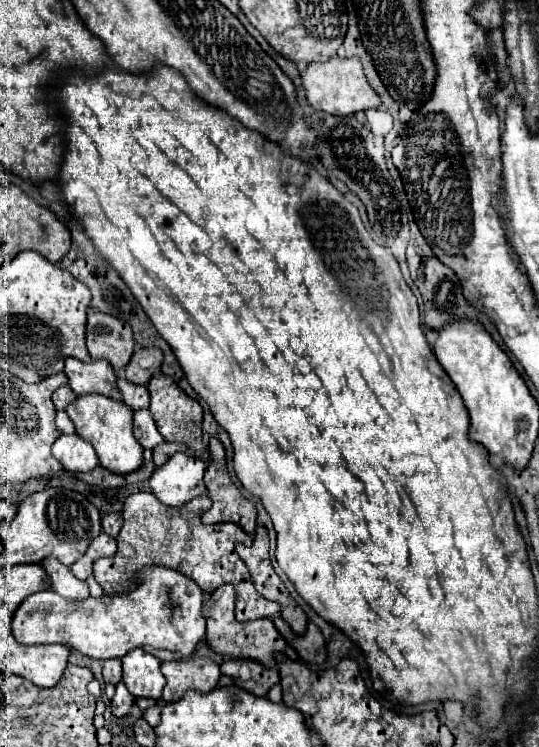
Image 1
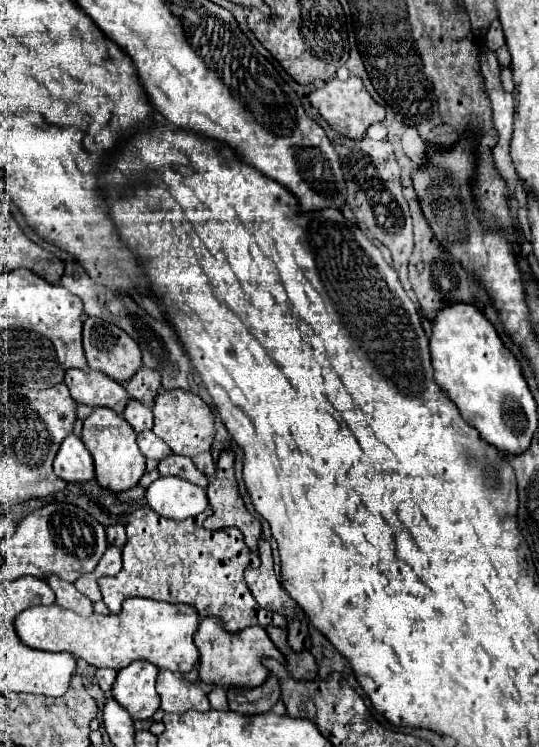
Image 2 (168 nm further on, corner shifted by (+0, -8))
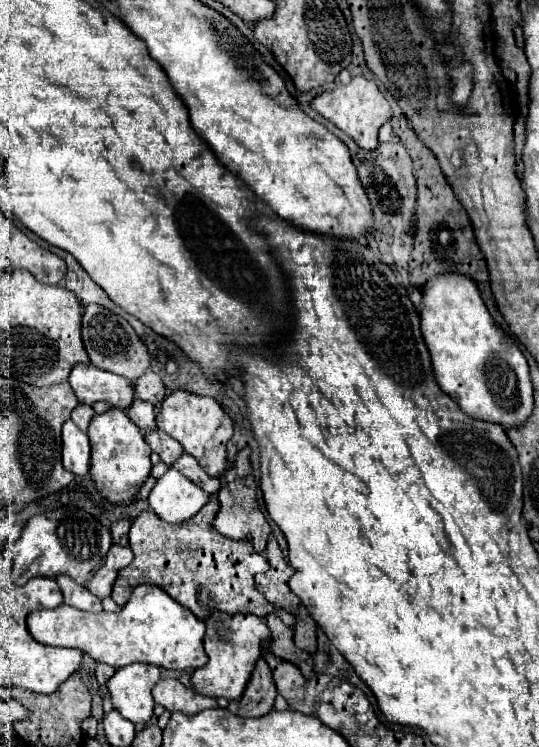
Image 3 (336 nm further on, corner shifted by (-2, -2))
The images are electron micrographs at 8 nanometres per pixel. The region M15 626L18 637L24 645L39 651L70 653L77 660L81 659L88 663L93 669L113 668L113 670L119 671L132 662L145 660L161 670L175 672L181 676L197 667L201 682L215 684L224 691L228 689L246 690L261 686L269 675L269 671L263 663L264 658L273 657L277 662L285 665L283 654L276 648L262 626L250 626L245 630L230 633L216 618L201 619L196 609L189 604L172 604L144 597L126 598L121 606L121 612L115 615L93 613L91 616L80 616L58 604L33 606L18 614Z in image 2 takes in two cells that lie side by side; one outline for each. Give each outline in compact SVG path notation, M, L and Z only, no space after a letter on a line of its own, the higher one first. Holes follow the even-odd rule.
M144 597L126 598L121 612L115 615L80 616L58 606L33 606L16 617L15 626L21 642L45 652L67 652L90 665L90 668L122 670L138 660L151 662L161 670L182 675L192 671L200 661L194 636L201 618L189 604L172 604Z
M206 617L199 622L199 628L193 640L200 654L197 668L201 682L215 684L224 691L228 689L246 690L261 686L269 675L269 671L263 663L264 658L273 657L277 662L285 665L283 654L276 648L262 626L250 626L245 630L230 633L222 627L221 621L213 617Z

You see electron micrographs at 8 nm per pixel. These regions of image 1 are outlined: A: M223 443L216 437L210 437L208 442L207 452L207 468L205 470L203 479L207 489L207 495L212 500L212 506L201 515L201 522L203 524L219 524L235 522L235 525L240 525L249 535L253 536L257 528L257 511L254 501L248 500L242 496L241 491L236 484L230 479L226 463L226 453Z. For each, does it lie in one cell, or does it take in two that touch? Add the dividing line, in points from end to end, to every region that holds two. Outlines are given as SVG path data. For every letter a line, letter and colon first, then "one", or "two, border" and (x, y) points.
A: one

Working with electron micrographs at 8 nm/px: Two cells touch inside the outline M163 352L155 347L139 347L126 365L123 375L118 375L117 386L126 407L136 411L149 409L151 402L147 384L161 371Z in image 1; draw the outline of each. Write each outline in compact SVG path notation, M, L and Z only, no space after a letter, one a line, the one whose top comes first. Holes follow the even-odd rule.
M139 347L126 365L123 376L133 384L147 385L161 371L163 352L155 347Z
M118 375L117 386L123 396L123 402L126 404L126 407L131 408L133 411L149 409L151 399L147 385L133 384L125 376Z

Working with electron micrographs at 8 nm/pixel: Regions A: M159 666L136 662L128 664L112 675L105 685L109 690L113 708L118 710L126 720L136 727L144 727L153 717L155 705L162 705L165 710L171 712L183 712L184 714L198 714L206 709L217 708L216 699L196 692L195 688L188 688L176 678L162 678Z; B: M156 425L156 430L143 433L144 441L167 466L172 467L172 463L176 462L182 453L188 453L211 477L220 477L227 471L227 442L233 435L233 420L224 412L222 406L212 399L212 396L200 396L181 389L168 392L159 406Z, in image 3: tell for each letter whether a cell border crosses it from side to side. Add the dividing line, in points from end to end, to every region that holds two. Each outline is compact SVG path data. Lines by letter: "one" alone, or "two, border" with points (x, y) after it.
A: two, border (161, 679), (151, 688), (151, 695), (155, 704)
B: two, border (157, 429), (159, 428), (173, 437), (181, 445), (184, 452)

